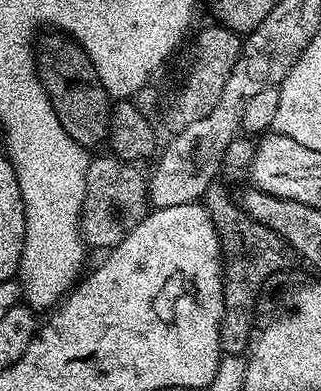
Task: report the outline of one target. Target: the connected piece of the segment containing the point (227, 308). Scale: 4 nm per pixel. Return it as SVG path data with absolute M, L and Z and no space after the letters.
M212 184L205 195L209 216L219 233L219 247L223 253L223 319L219 325L219 349L224 355L246 355L252 341L251 329L257 323L255 305L265 280L282 270L300 265L295 249L273 228L251 219L240 203L220 184Z

